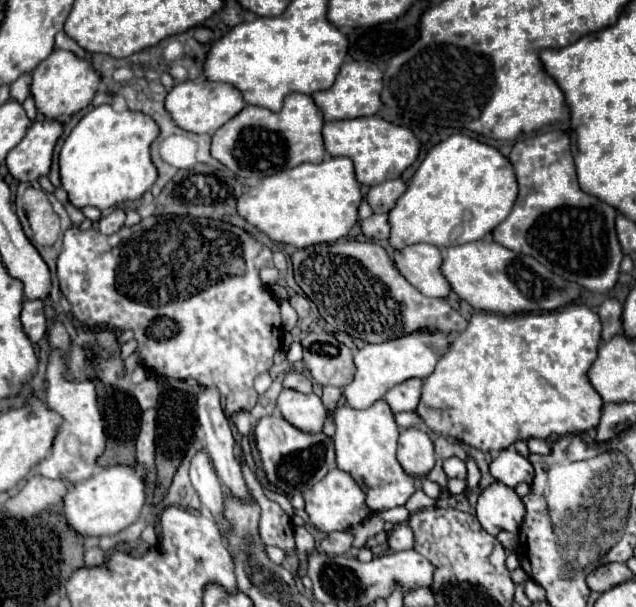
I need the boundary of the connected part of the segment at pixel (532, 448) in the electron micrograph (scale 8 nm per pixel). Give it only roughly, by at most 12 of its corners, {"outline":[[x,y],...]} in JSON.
{"outline":[[537,438],[527,440],[531,454],[547,456],[551,446]]}

